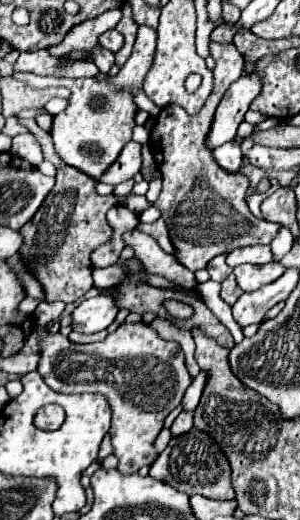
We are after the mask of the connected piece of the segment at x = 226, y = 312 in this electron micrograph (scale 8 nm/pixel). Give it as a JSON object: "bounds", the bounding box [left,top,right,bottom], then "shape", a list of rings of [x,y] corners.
{"bounds":[197,280,245,342],"shape":[[[207,280],[207,282],[203,282],[203,284],[197,286],[197,292],[201,294],[201,298],[207,304],[207,308],[219,318],[219,322],[223,326],[229,328],[229,332],[233,334],[235,342],[241,342],[245,338],[243,336],[243,328],[239,324],[235,324],[235,320],[231,316],[231,306],[221,300],[219,290],[221,290],[221,284],[219,282],[213,282],[213,280]]]}

